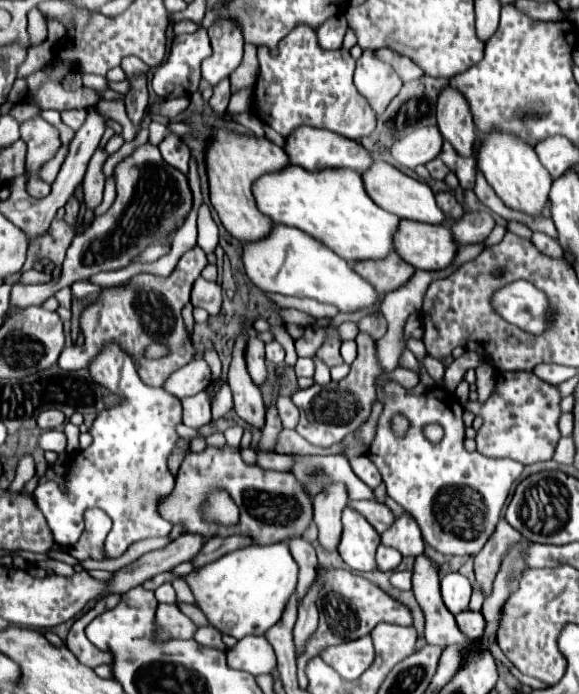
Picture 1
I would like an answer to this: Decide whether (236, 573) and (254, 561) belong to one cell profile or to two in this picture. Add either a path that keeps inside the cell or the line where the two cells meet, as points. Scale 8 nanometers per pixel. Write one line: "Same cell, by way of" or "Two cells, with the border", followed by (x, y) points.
Same cell, by way of (245, 568)

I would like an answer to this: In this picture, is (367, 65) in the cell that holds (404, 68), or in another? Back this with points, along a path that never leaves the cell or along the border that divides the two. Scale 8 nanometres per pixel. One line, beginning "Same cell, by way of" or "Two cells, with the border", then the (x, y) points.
Two cells, with the border (374, 50), (374, 56), (382, 62), (388, 63), (402, 79), (402, 82)

